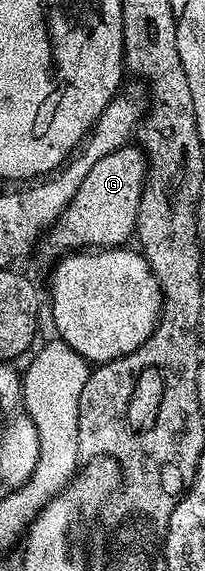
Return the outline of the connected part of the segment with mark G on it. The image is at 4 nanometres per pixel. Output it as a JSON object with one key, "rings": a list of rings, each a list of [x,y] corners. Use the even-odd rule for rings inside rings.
{"rings":[[[130,143],[103,155],[87,179],[79,185],[75,199],[63,211],[63,215],[44,234],[43,249],[52,259],[60,259],[74,251],[96,251],[112,249],[126,244],[134,236],[139,215],[139,203],[149,176],[149,162],[140,144]]]}

